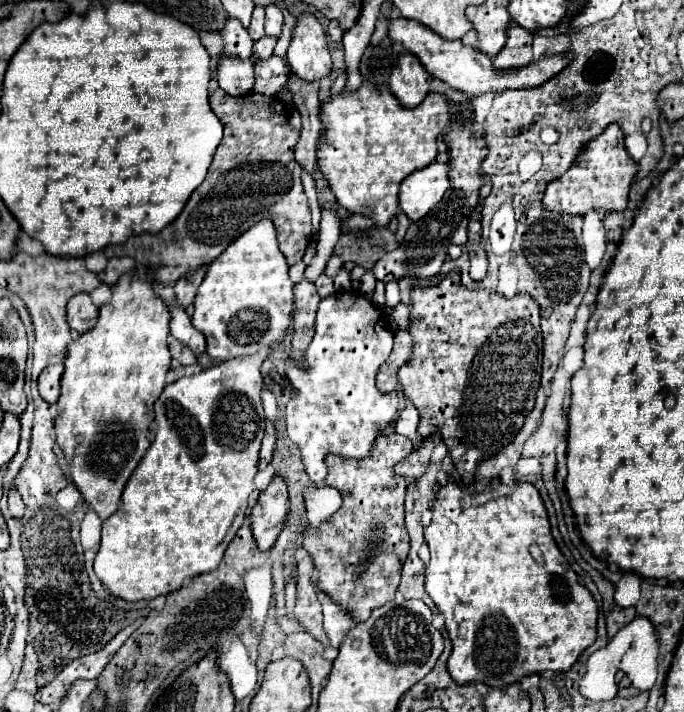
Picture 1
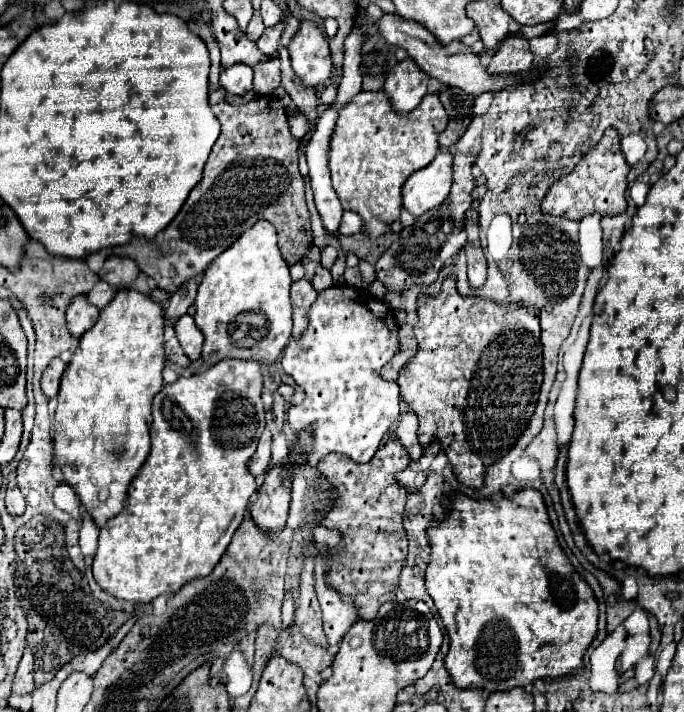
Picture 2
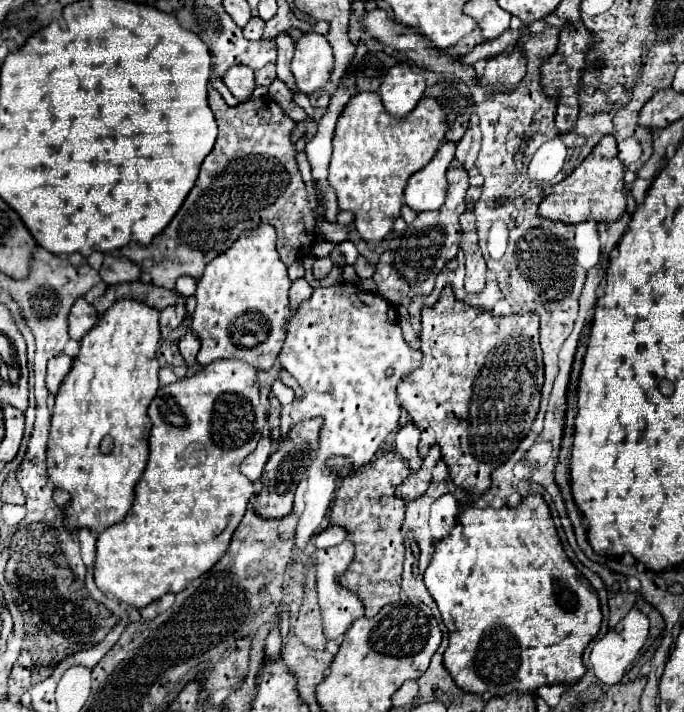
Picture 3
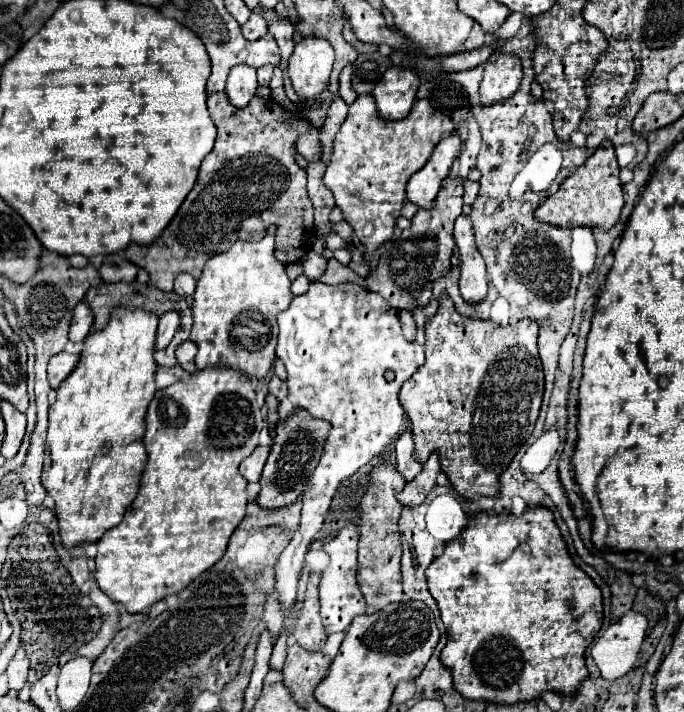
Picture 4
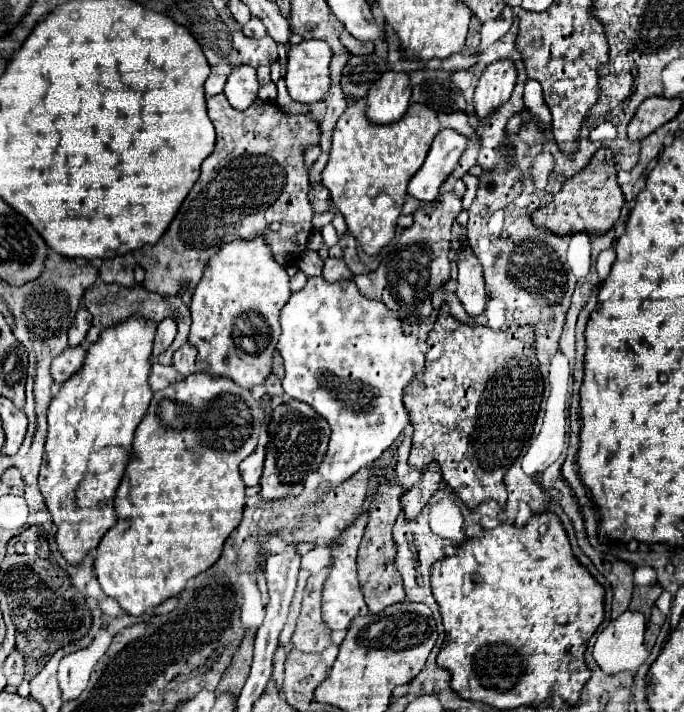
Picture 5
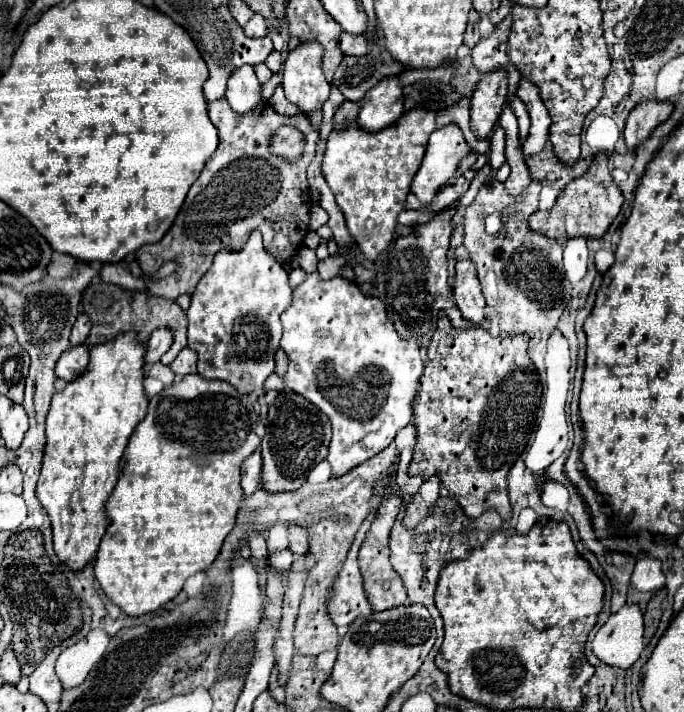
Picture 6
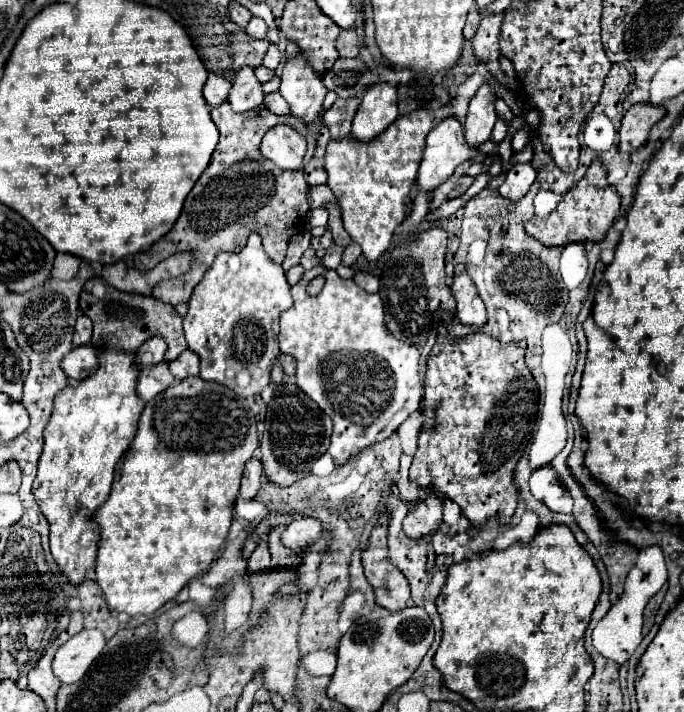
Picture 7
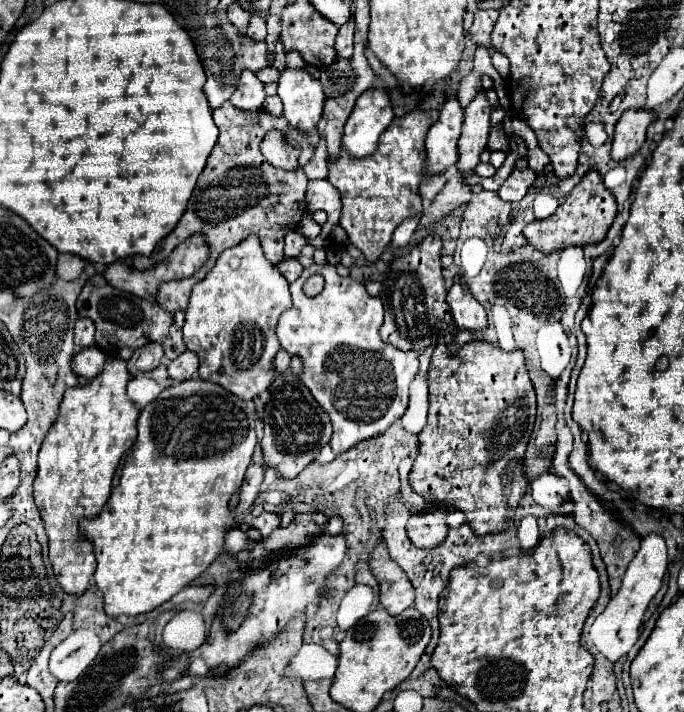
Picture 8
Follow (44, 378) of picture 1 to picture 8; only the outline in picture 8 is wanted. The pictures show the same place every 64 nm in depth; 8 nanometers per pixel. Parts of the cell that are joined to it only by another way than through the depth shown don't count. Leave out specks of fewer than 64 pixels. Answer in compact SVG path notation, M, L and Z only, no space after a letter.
M92 346L86 348L82 352L78 352L72 360L72 370L78 376L86 376L86 378L94 378L104 370L104 364L108 362L108 356L104 352L100 352L100 348Z

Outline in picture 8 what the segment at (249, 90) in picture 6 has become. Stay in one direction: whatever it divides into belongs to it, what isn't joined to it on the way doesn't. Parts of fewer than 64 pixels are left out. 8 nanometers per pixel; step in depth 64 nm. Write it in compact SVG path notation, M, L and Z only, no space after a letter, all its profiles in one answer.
M244 70L230 102L240 110L260 110L264 98L266 98L264 84L252 72Z

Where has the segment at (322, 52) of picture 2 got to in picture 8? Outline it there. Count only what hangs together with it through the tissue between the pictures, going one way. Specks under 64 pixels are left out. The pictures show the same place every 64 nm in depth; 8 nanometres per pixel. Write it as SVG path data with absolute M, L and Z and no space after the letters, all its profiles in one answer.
M286 68L278 80L278 96L284 104L282 116L292 128L304 134L314 130L326 100L322 84L316 78L312 78L306 70Z

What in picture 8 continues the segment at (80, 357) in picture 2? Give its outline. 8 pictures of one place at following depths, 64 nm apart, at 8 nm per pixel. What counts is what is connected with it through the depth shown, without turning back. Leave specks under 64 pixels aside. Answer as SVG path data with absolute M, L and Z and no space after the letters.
M112 358L104 366L104 372L90 384L68 388L60 404L58 422L50 428L38 454L34 502L48 534L50 564L60 588L76 598L88 590L96 570L92 544L82 542L78 524L82 518L94 520L102 512L110 496L116 466L136 440L136 418L140 408L126 396L128 380L126 362L122 358Z

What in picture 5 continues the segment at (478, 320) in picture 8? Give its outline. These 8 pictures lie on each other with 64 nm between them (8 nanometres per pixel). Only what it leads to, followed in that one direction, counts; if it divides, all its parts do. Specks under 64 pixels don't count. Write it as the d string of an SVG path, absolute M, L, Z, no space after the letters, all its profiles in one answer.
M472 252L460 254L458 258L458 288L456 296L466 308L466 312L472 318L478 318L484 312L486 306L486 290L484 290L484 278L482 278L482 266L478 258Z

